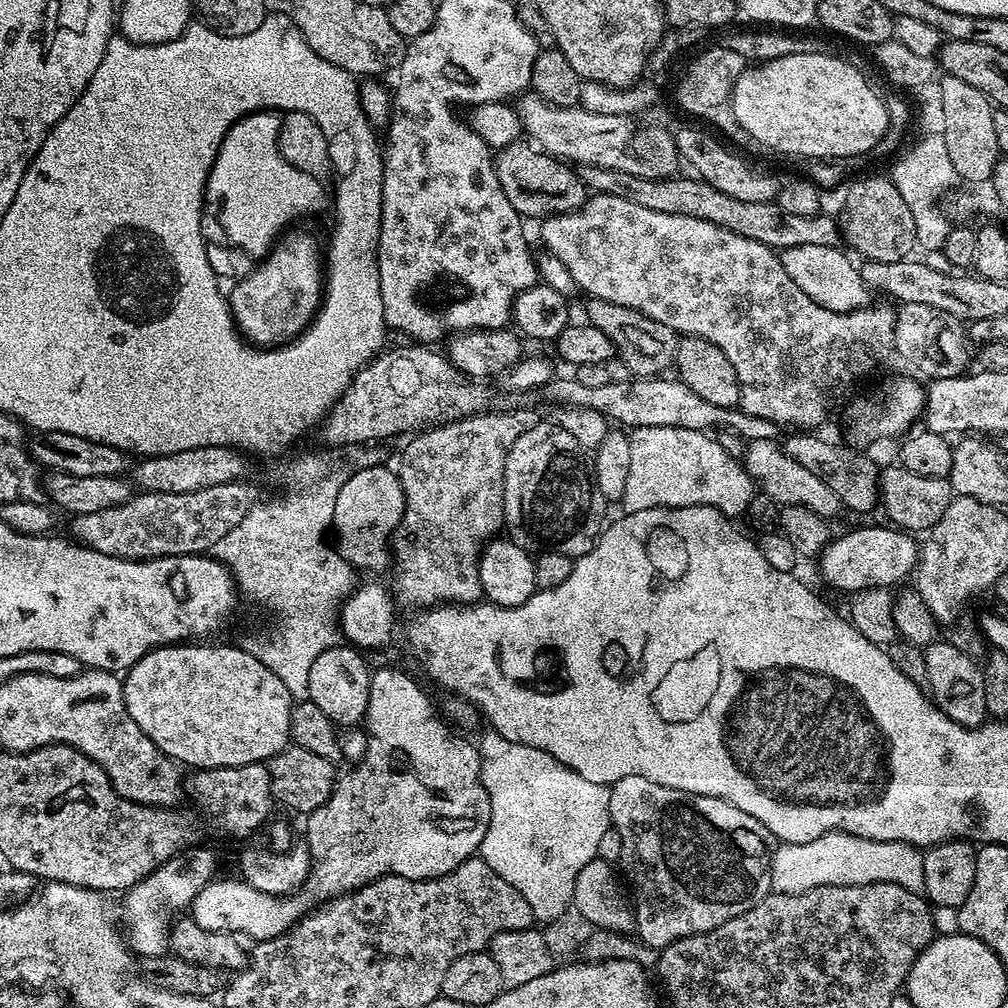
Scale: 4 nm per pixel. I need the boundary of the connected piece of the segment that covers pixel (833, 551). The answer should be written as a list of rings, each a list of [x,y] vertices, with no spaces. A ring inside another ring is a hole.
[[[856,528],[845,536],[829,539],[818,557],[820,576],[832,588],[851,594],[867,588],[891,589],[892,584],[913,575],[918,564],[918,544],[907,531],[888,528]]]

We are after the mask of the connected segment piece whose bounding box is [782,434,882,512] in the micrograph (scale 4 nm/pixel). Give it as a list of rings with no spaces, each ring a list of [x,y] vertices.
[[[792,434],[788,441],[783,441],[784,453],[804,469],[810,470],[810,474],[822,478],[822,482],[826,482],[826,486],[830,486],[830,490],[838,494],[845,509],[849,508],[852,512],[872,512],[876,508],[877,511],[881,503],[881,469],[879,467],[876,469],[875,462],[870,457],[864,456],[868,454],[863,451],[852,448],[848,450],[840,444],[831,444],[830,441],[816,435],[820,434]]]

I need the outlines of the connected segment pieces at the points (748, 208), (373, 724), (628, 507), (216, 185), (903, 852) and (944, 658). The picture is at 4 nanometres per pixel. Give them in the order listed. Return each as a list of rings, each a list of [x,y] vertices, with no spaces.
[[[584,166],[579,169],[580,179],[589,193],[602,196],[626,198],[626,202],[638,202],[646,210],[658,210],[658,214],[689,216],[722,226],[747,240],[762,242],[767,248],[779,250],[790,246],[830,246],[841,239],[842,232],[830,217],[825,214],[801,216],[786,214],[774,202],[741,202],[739,198],[730,198],[722,190],[714,190],[710,182],[693,178],[691,175],[677,174],[667,180],[647,180],[638,178],[638,174],[626,174],[622,170],[606,170]]]
[[[396,668],[375,669],[369,682],[368,745],[364,756],[349,776],[339,777],[327,802],[317,804],[309,811],[312,813],[308,816],[306,847],[312,860],[312,871],[304,883],[287,896],[275,896],[238,878],[213,878],[192,900],[190,919],[202,926],[202,930],[234,932],[249,941],[263,942],[289,932],[317,906],[383,876],[429,880],[473,859],[490,826],[490,798],[480,783],[479,747],[455,734],[460,735],[445,723],[437,705],[435,708],[431,698],[406,673]]]
[[[646,426],[633,428],[628,436],[630,446],[630,472],[622,501],[625,513],[651,508],[685,508],[686,506],[710,506],[729,518],[743,517],[758,489],[748,477],[748,471],[733,453],[722,447],[715,435],[686,430],[678,426]]]
[[[275,111],[249,112],[228,131],[216,155],[212,173],[208,175],[207,195],[220,203],[220,224],[224,227],[227,243],[241,248],[246,255],[263,258],[272,251],[282,233],[299,216],[312,216],[324,204],[321,181],[308,172],[298,170],[286,160],[282,151],[282,120]]]
[[[828,832],[801,844],[781,843],[772,857],[772,892],[805,892],[818,886],[854,886],[890,882],[923,893],[924,852],[904,842],[863,840],[845,832]]]
[[[943,638],[925,647],[923,653],[926,666],[926,688],[936,707],[964,728],[974,728],[985,723],[988,707],[983,667]]]

